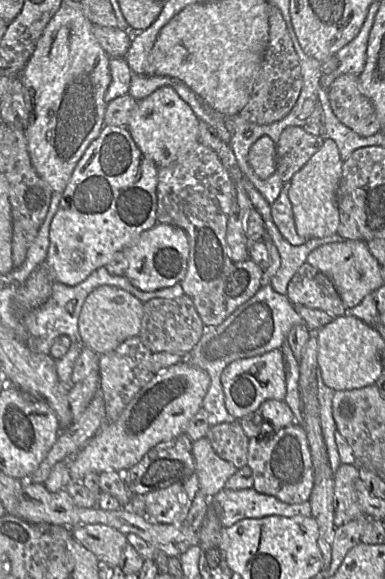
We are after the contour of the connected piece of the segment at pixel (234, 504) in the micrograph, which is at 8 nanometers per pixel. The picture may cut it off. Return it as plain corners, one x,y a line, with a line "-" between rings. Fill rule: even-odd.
224,487
215,495
208,498
223,527
231,526
245,518
261,518
278,515
292,517
295,515
311,516
309,500
287,504
274,496
257,492
255,489
229,490

